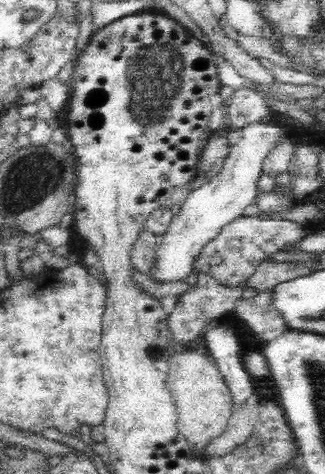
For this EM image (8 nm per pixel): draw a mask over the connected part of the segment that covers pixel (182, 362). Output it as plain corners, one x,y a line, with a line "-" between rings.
180,351
171,353
168,357
169,373
166,381
166,388
170,392
171,398
177,409
176,427
178,431
185,437
192,449
197,452
199,458
204,455
205,446
213,439
222,435
226,423
228,423
233,412
232,394
224,382
220,371
216,369
216,365
204,357
200,351

